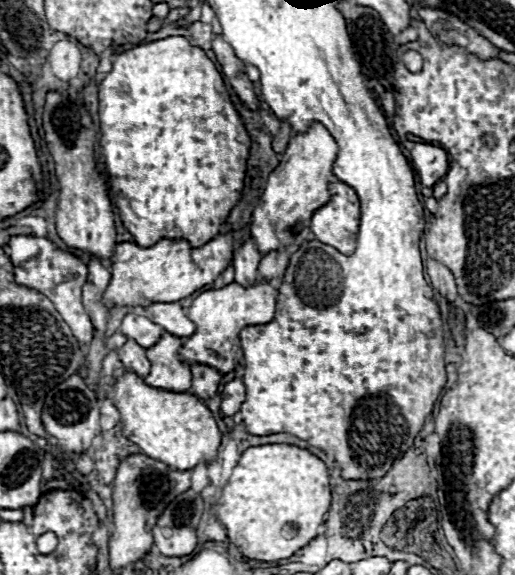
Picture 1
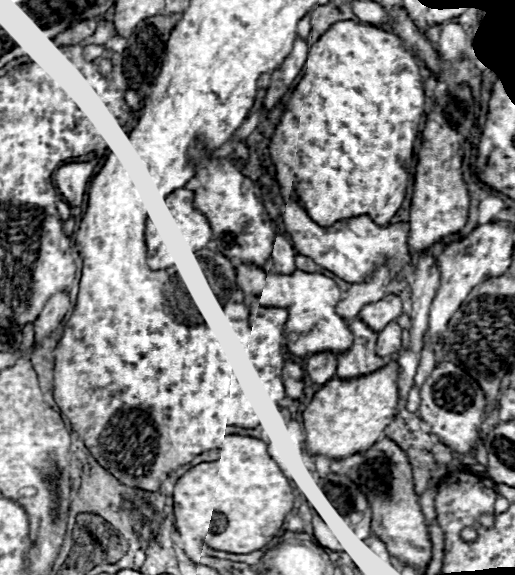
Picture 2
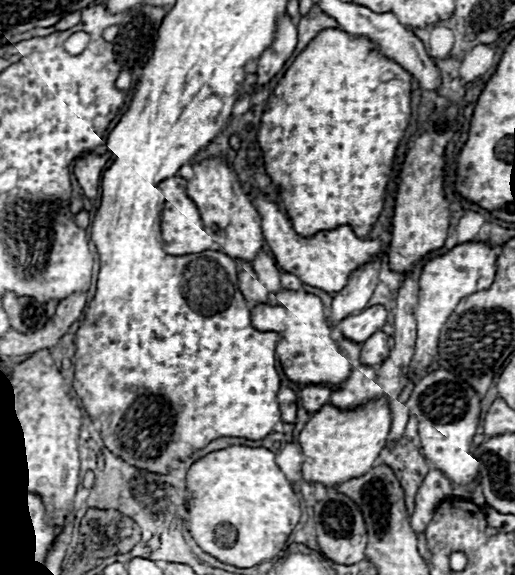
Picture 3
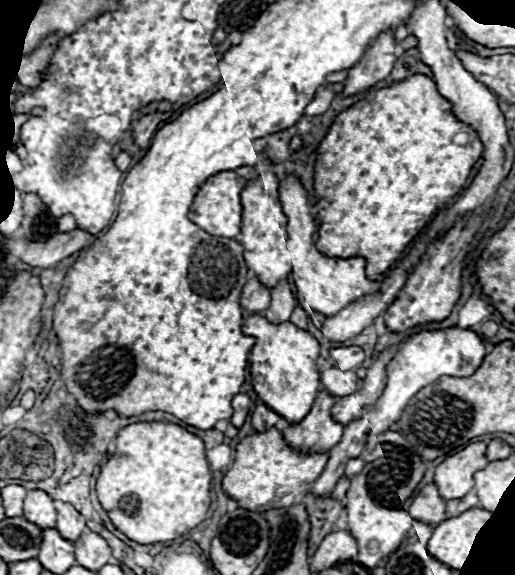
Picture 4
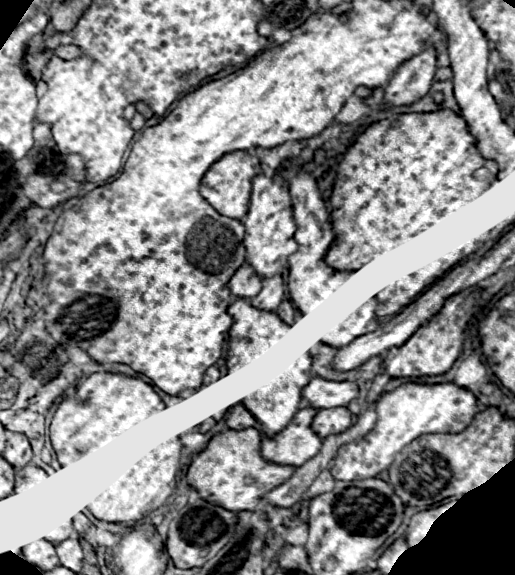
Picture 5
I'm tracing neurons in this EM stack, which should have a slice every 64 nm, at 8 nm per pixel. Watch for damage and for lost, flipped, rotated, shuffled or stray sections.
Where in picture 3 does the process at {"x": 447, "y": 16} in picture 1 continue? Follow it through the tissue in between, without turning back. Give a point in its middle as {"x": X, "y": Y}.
{"x": 69, "y": 21}

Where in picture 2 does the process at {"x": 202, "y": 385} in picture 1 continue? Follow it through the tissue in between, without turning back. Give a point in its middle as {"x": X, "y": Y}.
{"x": 322, "y": 367}

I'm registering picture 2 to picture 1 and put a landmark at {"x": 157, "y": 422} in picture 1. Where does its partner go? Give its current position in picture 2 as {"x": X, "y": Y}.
{"x": 366, "y": 405}

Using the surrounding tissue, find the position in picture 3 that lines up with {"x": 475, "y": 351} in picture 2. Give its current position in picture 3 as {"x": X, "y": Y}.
{"x": 465, "y": 358}

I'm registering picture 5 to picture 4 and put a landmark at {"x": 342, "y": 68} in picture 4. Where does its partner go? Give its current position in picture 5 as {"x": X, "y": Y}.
{"x": 376, "y": 86}

